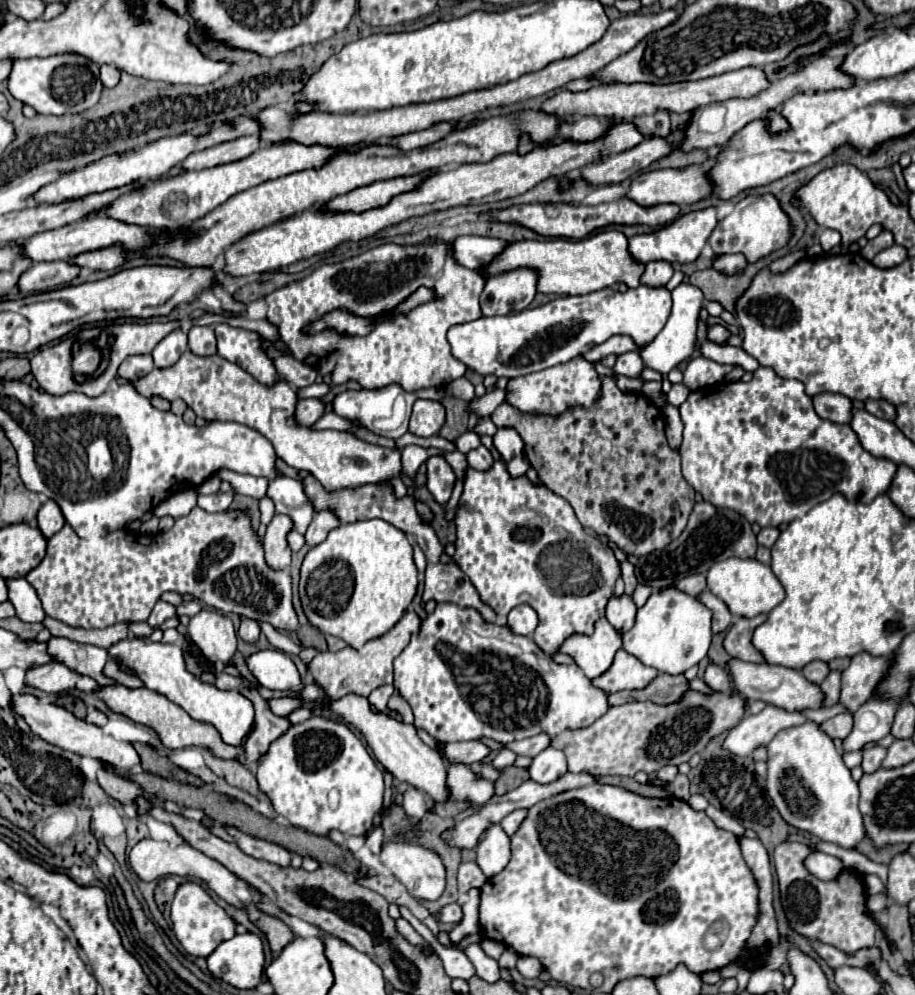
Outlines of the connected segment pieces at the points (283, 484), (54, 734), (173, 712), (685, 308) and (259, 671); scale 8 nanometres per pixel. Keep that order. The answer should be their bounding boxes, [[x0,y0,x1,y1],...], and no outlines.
[[267,476,315,534],[13,694,141,770],[99,684,243,758],[639,284,703,374],[245,648,303,692]]

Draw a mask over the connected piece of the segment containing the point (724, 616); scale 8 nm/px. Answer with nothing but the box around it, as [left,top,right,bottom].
[699,590,733,634]

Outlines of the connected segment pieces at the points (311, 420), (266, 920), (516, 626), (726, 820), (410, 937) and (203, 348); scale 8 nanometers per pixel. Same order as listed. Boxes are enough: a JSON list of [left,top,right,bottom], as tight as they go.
[[297,398,325,426],[249,906,293,956],[507,604,537,636],[707,806,745,836],[396,918,426,946],[189,326,217,356]]

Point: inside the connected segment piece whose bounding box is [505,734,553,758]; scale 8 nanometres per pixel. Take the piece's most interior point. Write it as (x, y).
(531, 747)

